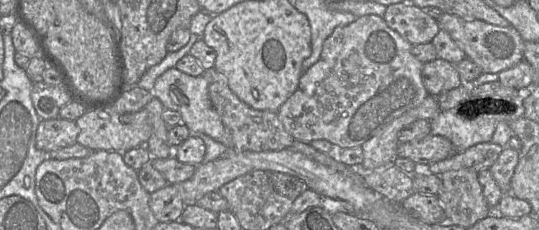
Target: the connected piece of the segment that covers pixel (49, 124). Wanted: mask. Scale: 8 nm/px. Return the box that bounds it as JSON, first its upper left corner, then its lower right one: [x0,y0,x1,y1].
[36,117,79,152]

